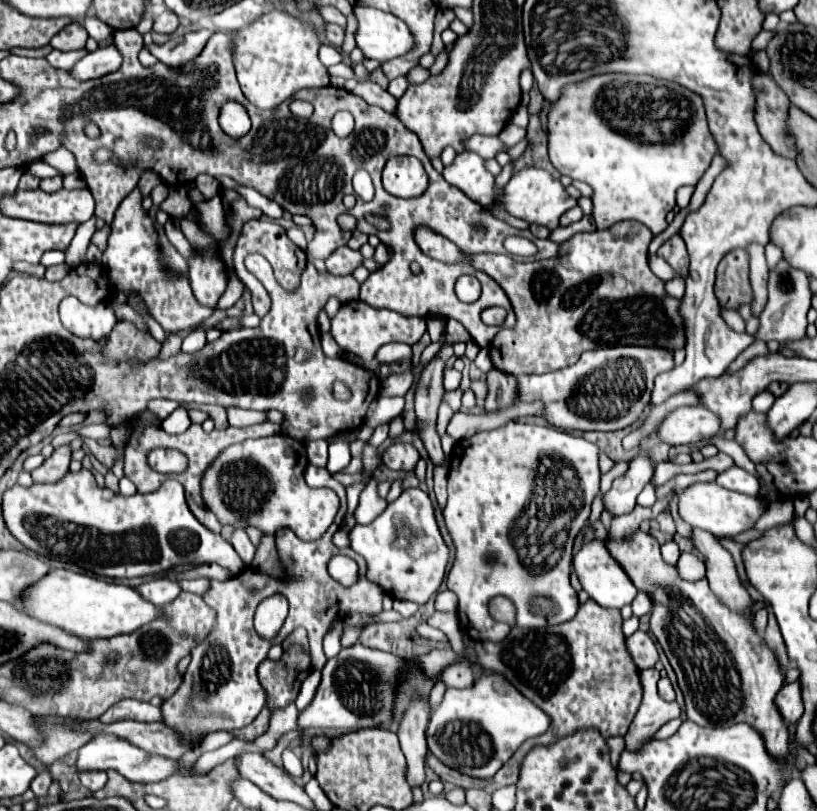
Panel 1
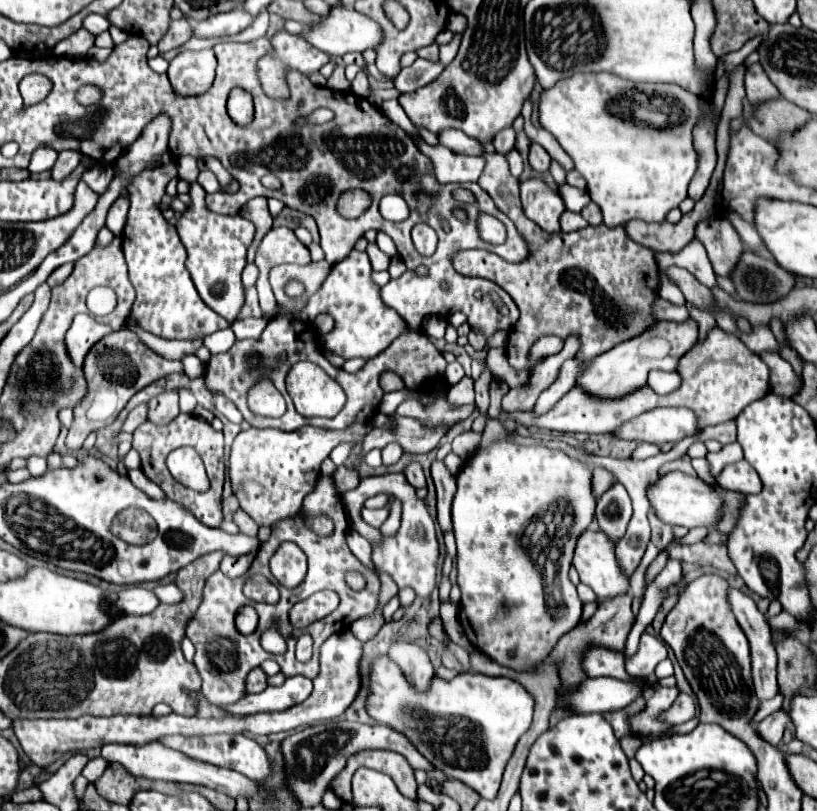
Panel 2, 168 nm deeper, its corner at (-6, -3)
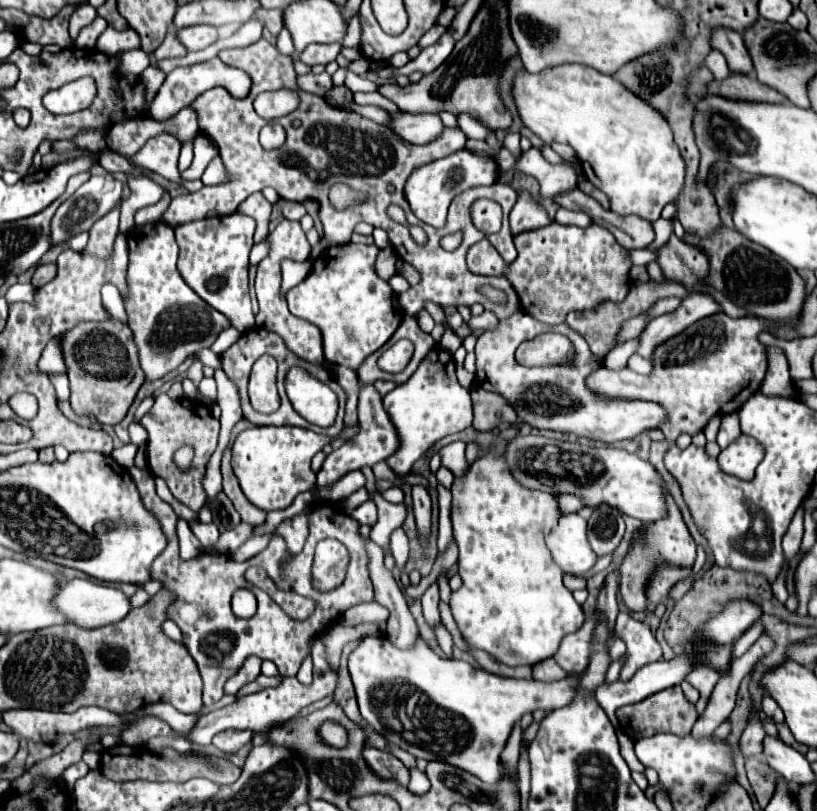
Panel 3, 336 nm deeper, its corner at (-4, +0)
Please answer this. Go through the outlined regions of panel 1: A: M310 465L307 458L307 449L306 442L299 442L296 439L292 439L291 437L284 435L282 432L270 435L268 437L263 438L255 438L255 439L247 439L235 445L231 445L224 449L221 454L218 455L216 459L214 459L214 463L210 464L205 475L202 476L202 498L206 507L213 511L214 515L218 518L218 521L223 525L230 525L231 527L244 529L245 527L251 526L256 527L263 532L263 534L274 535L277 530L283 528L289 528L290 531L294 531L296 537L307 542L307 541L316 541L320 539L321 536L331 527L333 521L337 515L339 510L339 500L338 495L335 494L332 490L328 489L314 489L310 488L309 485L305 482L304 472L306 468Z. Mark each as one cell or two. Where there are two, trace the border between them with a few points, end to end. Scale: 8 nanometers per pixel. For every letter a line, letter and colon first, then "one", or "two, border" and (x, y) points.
A: one

